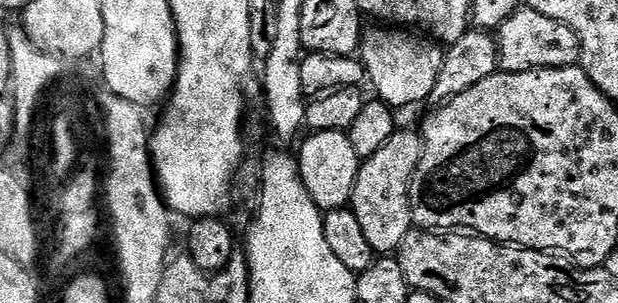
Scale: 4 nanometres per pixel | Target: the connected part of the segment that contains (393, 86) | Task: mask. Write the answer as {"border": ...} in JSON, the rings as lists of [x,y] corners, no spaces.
{"border":[[[379,29],[383,30],[375,30],[372,34],[370,31],[361,43],[361,61],[367,67],[370,85],[375,85],[375,90],[379,93],[376,95],[392,108],[411,106],[414,102],[426,103],[437,84],[444,51],[426,37],[410,38],[406,29]]]}

